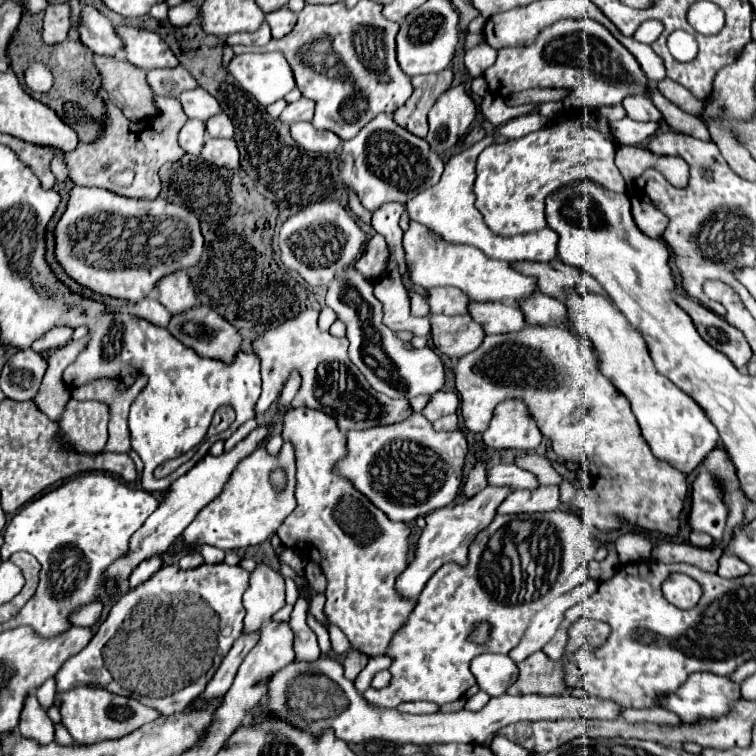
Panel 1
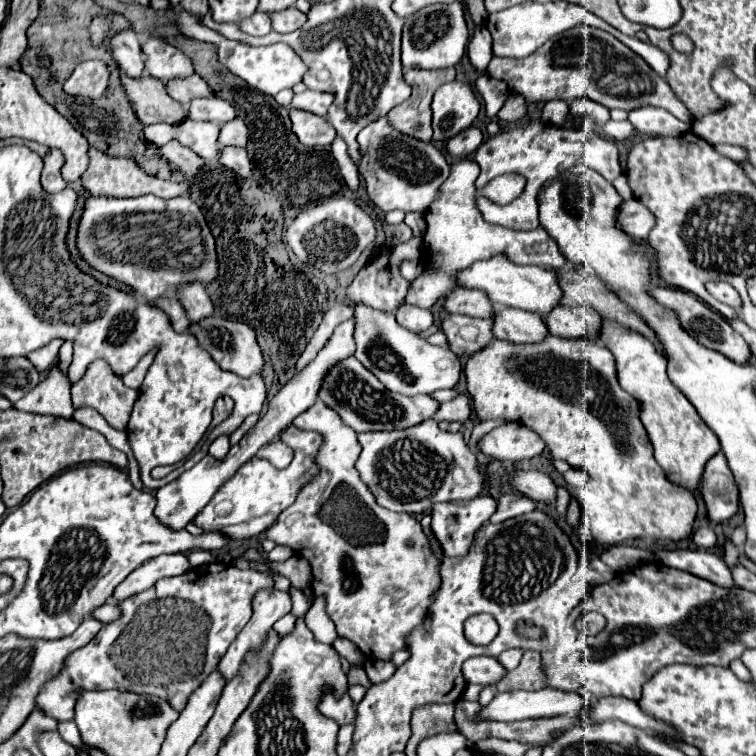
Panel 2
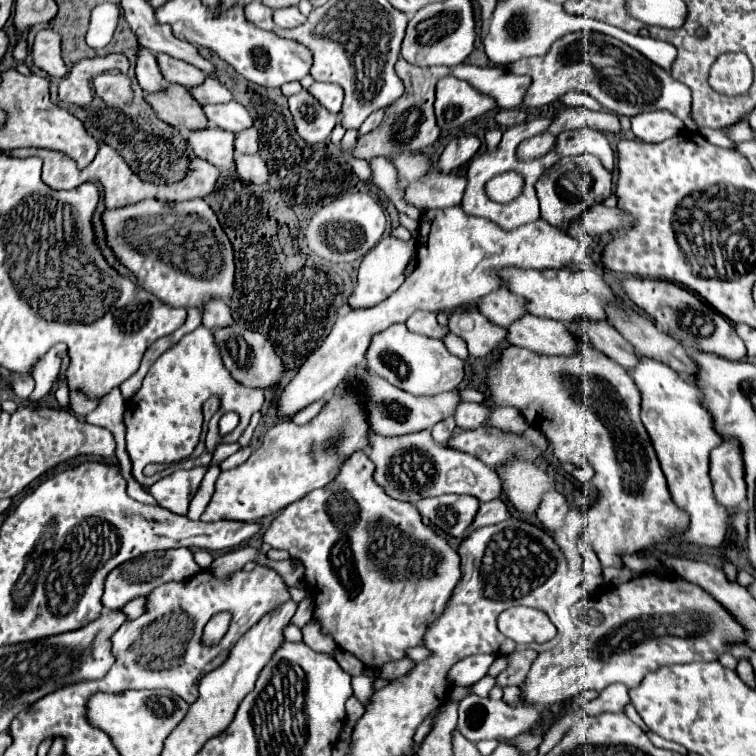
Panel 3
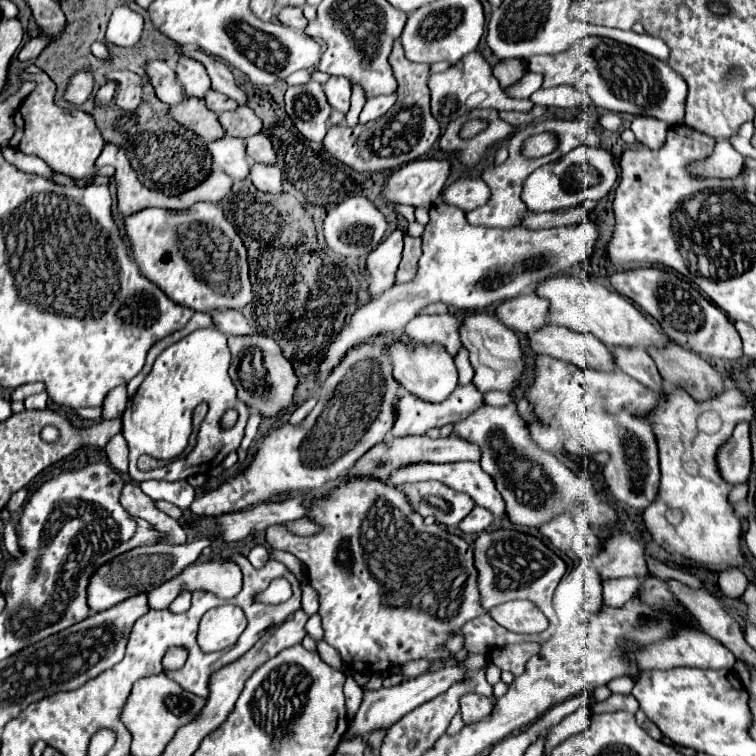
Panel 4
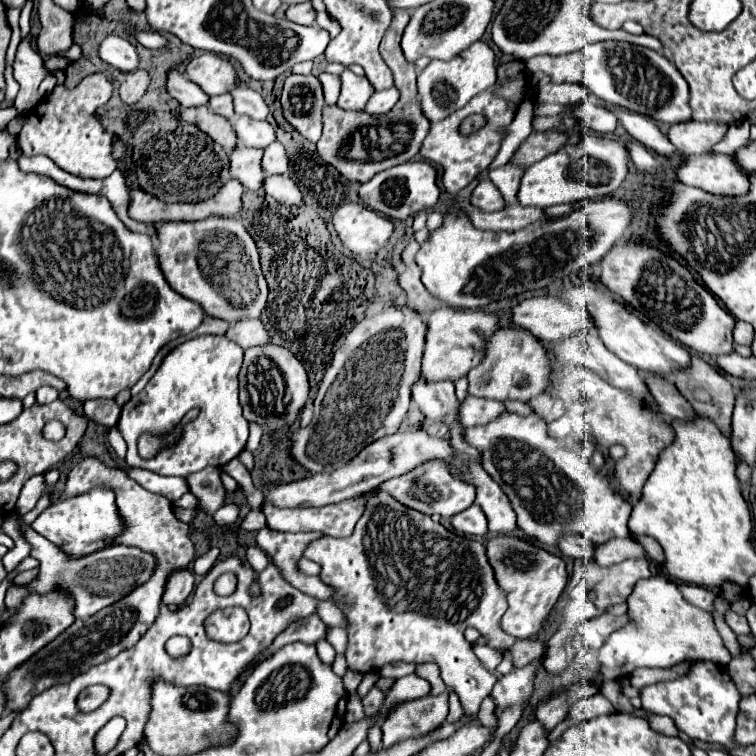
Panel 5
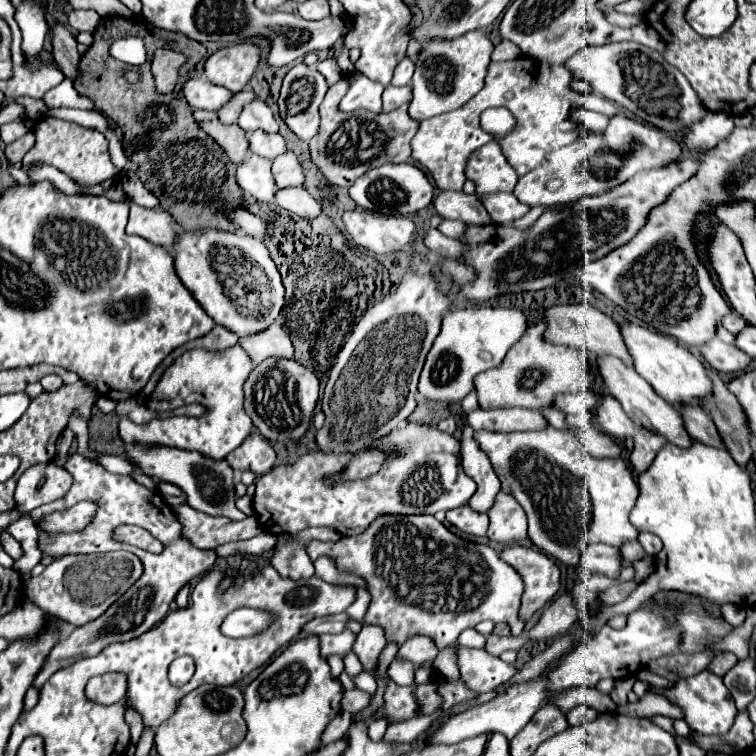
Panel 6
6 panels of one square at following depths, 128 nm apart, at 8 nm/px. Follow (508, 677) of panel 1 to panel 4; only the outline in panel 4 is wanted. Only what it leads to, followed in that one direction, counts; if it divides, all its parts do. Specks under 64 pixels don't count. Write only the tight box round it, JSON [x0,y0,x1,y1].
[344,654,488,740]

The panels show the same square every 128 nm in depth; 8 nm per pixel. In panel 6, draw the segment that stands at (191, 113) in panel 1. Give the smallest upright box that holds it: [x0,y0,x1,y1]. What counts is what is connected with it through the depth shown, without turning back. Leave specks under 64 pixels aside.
[250,132,288,160]

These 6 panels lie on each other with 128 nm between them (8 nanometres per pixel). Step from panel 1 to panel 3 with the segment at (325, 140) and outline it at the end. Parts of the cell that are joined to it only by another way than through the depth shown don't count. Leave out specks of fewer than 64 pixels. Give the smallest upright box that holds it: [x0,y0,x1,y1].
[288,88,338,144]

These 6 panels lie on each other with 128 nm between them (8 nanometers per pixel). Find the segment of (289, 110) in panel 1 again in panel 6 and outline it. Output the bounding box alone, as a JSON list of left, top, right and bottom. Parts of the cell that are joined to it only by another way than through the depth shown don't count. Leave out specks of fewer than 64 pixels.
[340,76,384,114]

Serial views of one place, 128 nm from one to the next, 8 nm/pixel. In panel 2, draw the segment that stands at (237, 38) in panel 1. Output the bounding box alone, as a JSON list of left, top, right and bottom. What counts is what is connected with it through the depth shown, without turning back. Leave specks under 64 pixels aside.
[240,12,272,36]

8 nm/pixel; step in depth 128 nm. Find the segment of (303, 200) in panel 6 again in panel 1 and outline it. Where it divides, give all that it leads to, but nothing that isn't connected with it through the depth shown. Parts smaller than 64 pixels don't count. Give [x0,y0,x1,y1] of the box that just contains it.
[202,138,240,168]

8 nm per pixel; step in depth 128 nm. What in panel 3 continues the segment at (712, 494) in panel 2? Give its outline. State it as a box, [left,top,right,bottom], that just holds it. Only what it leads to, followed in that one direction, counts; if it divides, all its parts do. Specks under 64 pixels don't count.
[710,438,746,510]

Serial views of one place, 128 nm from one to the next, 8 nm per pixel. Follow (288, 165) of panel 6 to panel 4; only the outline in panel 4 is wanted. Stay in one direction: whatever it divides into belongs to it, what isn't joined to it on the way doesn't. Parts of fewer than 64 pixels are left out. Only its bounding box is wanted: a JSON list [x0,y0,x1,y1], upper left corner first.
[246,134,276,164]

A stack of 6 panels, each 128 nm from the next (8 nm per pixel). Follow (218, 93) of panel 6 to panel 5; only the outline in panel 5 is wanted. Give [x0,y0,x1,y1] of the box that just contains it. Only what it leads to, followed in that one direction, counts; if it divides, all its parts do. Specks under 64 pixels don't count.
[168,68,210,108]

